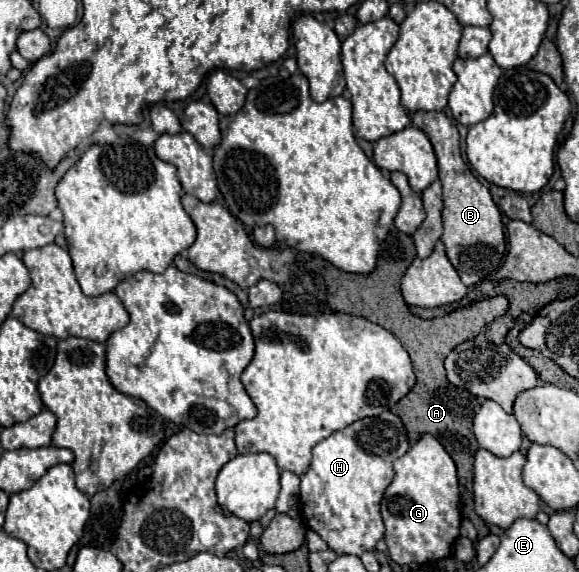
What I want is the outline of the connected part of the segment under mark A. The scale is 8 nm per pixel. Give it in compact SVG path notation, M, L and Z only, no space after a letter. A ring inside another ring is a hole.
M394 228L394 230L390 230L388 238L382 244L376 270L366 274L366 276L348 274L348 272L342 272L328 262L324 266L324 262L322 262L320 272L322 274L326 272L324 276L326 276L326 288L328 288L328 306L336 312L362 316L374 324L380 324L382 328L390 330L402 342L402 346L408 350L412 364L414 364L414 370L416 370L416 384L392 410L402 418L402 422L408 430L410 444L416 444L422 434L432 434L448 450L448 454L452 456L452 460L456 462L456 468L458 468L460 496L462 496L462 508L464 508L462 512L476 526L478 534L488 534L486 522L474 510L474 490L472 490L474 456L478 452L478 442L472 434L472 420L474 420L476 410L480 408L480 402L470 392L456 390L446 380L444 358L458 344L478 336L486 324L504 316L508 312L508 300L504 296L494 296L494 298L476 302L468 308L458 308L458 310L454 310L442 318L422 320L408 310L408 306L402 298L402 292L400 292L400 280L402 280L404 272L408 270L408 266L412 264L414 258L416 258L416 246L414 246L412 236L398 232ZM414 392L420 396L420 400L414 400Z

